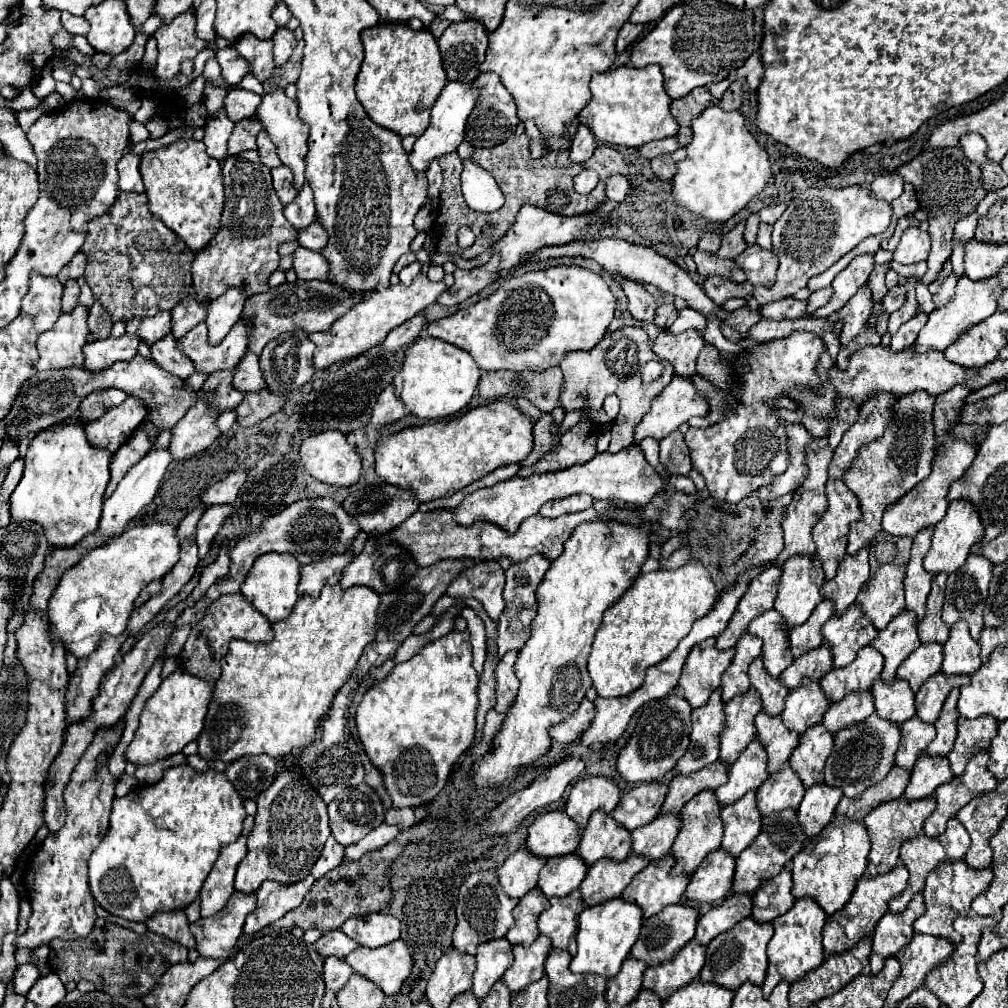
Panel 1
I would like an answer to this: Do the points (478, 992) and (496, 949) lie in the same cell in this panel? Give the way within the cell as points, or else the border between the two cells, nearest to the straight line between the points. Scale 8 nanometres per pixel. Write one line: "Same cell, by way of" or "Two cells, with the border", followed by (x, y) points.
Same cell, by way of (488, 955)

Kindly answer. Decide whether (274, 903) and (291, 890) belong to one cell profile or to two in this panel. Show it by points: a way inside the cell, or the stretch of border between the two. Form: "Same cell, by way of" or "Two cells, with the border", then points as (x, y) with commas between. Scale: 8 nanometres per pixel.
Same cell, by way of (273, 899)

